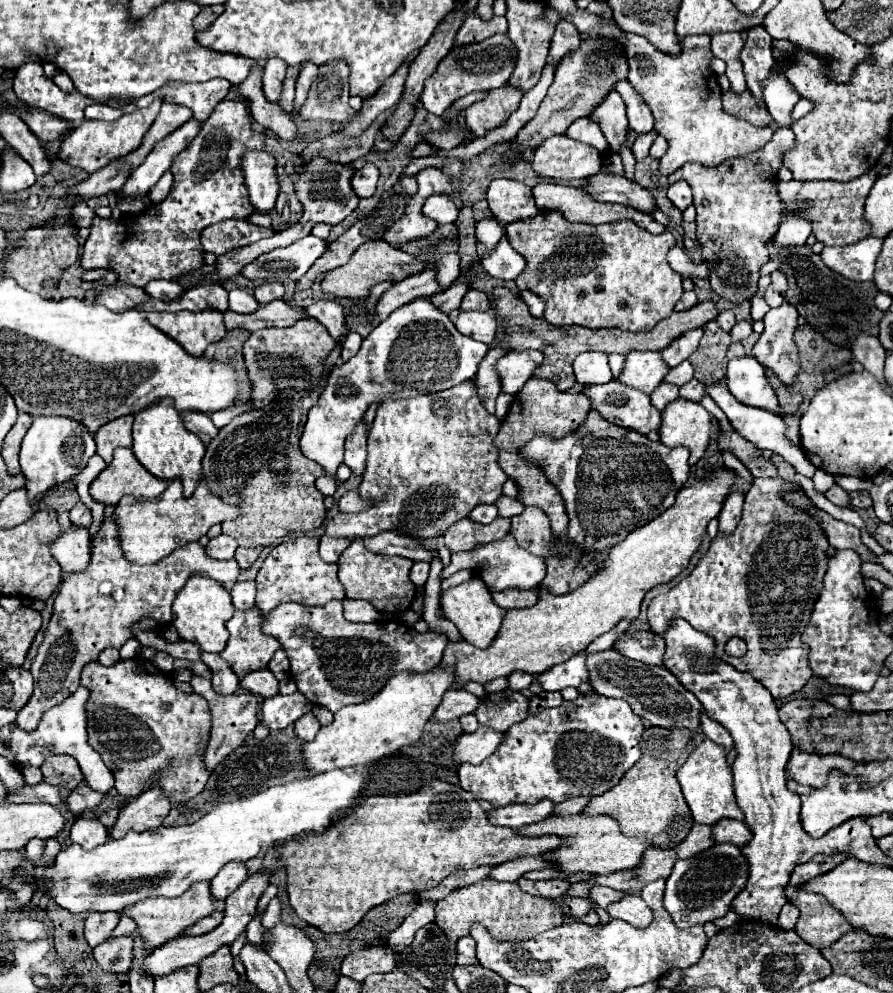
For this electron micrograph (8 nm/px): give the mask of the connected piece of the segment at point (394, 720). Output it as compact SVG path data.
M434 668L426 674L400 672L372 700L344 706L334 714L334 720L320 728L312 742L302 744L302 764L306 774L320 774L332 768L360 766L376 762L398 752L402 746L418 742L424 724L442 700L442 694L454 684L454 672Z

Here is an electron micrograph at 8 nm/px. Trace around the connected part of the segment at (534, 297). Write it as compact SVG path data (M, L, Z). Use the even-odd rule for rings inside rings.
M524 290L524 292L520 292L520 298L522 298L522 300L528 304L528 308L530 308L532 316L540 318L540 316L544 314L544 306L546 306L546 302L544 302L544 300L542 300L538 294Z

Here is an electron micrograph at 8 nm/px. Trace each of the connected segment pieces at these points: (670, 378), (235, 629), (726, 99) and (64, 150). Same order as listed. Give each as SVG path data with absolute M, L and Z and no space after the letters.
M684 360L684 362L680 362L678 366L670 368L670 372L666 374L664 380L666 380L666 382L672 382L672 384L676 384L676 386L684 386L686 382L692 380L692 376L694 376L692 364L690 364L688 360Z
M256 606L236 610L226 622L226 628L230 632L230 640L220 656L230 664L238 678L244 676L244 672L266 668L268 660L280 648L280 642L274 636L264 634L262 614Z
M732 90L724 92L722 94L722 108L724 108L724 112L728 112L736 118L748 120L754 126L766 126L770 122L768 110L758 106L748 90L744 94L734 94Z
M154 98L154 102L148 108L138 108L134 112L130 112L130 114L120 116L114 122L82 120L82 124L76 126L76 128L72 128L68 132L68 136L62 140L62 146L60 146L58 156L62 160L66 160L70 166L78 166L78 168L82 168L82 170L86 170L86 172L92 174L92 172L104 168L110 160L120 158L120 156L126 156L128 152L136 150L140 146L146 130L156 120L156 116L160 112L160 106L162 106L162 98Z

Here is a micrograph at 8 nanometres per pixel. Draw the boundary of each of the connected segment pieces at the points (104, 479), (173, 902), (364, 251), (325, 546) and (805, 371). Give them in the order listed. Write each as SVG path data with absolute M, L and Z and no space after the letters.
M116 448L114 460L90 484L90 496L102 504L118 504L126 494L138 498L156 498L168 486L168 480L158 480L132 454L130 448Z
M194 882L182 896L178 898L148 898L140 904L128 906L122 910L122 914L128 914L136 920L140 936L144 936L146 944L152 944L152 948L158 948L160 944L178 938L182 930L198 922L200 918L212 914L218 908L218 900L214 900L210 892L210 882Z
M372 240L372 242L366 242L362 244L350 258L348 264L340 266L340 268L334 268L326 274L326 278L322 280L322 290L336 296L336 298L350 298L350 300L362 300L364 296L368 296L370 288L378 282L384 282L384 280L392 280L392 282L400 282L420 270L424 270L426 264L398 248L392 248L386 240Z
M322 536L320 538L320 558L324 562L338 562L340 554L350 546L348 538L330 538L330 536Z
M800 324L800 326L796 328L796 332L794 332L794 342L796 342L798 354L800 354L800 372L798 372L798 376L796 376L796 380L794 380L792 386L782 384L780 378L778 378L772 370L766 368L766 378L768 378L768 382L772 384L774 392L776 392L778 404L780 404L780 408L782 408L784 412L788 412L788 414L792 414L792 412L798 408L798 404L802 402L802 398L812 398L812 396L826 384L826 382L824 382L824 372L826 372L828 368L840 366L840 364L846 364L846 362L852 360L852 352L850 352L848 348L842 348L842 346L832 344L830 340L824 338L822 332L818 332L818 330L812 328L810 324Z

